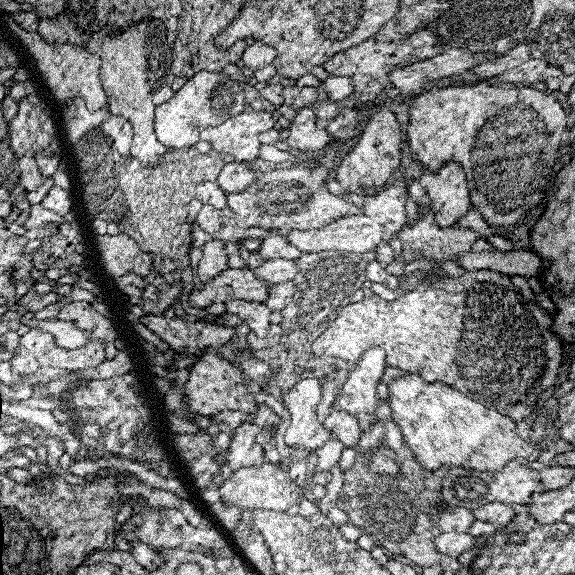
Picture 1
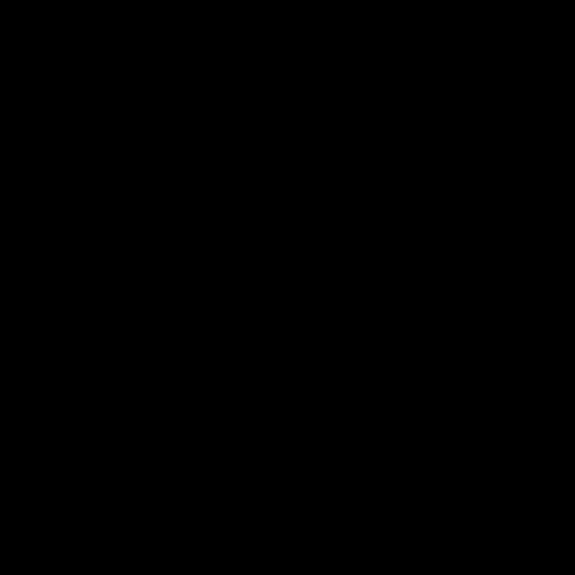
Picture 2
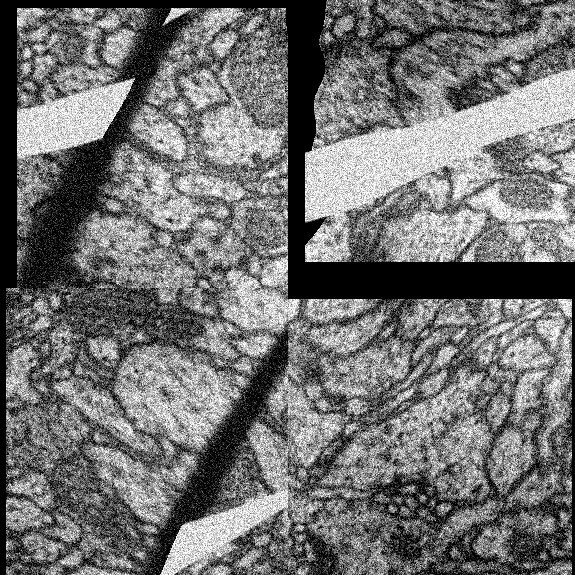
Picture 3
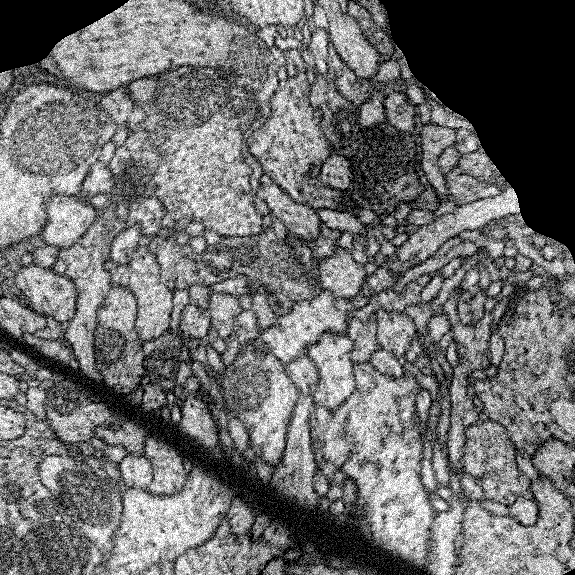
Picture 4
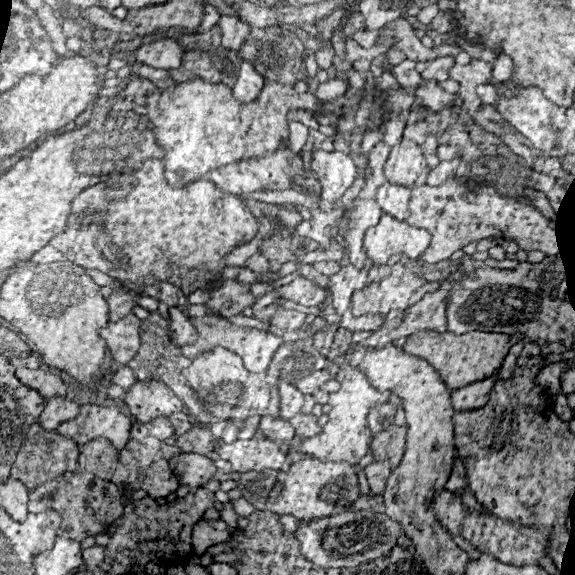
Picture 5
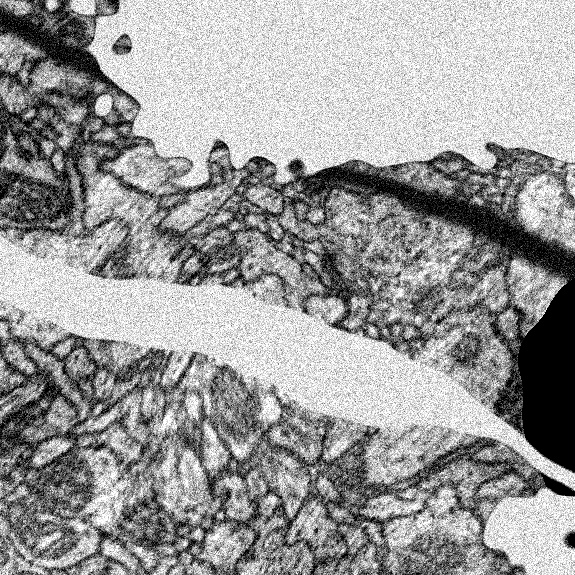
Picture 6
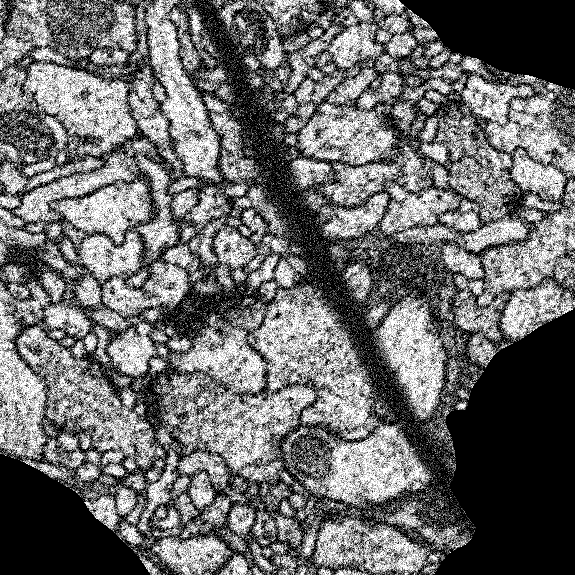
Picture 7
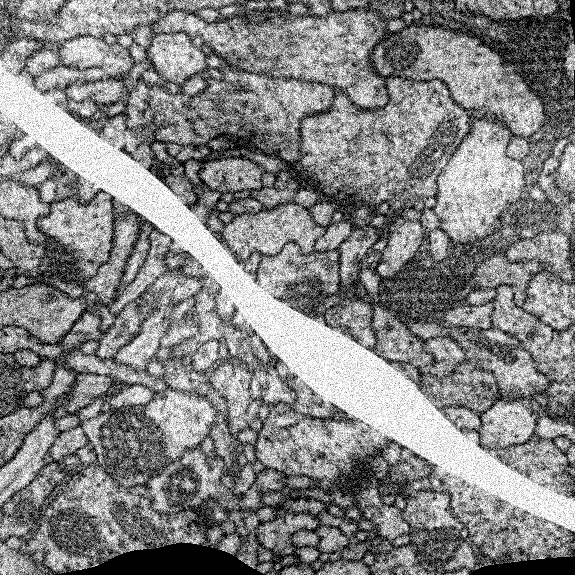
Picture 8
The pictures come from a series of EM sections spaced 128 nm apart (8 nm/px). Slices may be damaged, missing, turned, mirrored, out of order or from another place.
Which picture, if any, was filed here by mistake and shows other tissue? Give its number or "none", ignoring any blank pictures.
none

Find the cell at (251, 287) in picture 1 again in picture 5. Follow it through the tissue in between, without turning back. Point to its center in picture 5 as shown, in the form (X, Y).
(427, 461)

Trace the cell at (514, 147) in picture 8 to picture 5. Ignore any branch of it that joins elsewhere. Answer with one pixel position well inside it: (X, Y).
(47, 255)

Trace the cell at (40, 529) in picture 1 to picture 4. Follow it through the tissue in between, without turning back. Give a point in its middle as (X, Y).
(489, 459)

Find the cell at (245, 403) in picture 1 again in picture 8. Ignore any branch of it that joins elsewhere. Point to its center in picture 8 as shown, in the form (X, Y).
(116, 136)

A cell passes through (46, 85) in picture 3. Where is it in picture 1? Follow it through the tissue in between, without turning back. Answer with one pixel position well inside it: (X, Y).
(207, 192)

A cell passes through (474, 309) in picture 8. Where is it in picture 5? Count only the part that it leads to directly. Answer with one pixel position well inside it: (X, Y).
(46, 383)

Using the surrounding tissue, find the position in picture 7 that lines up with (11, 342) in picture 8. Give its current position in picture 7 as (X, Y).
(79, 66)

